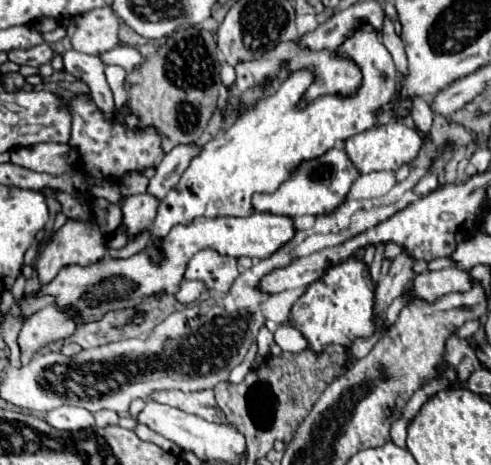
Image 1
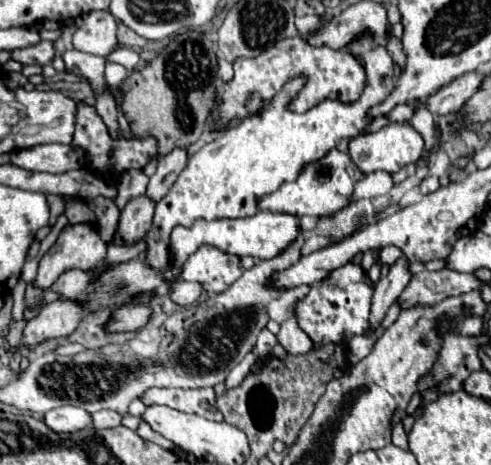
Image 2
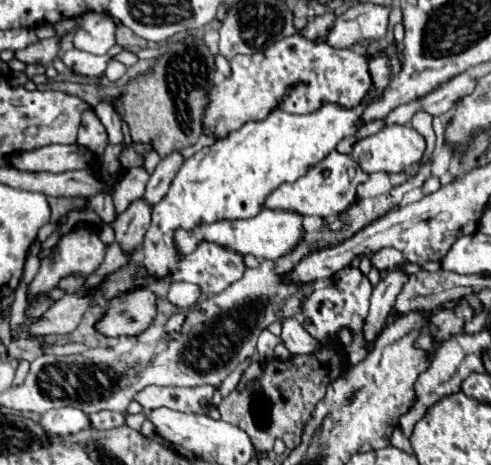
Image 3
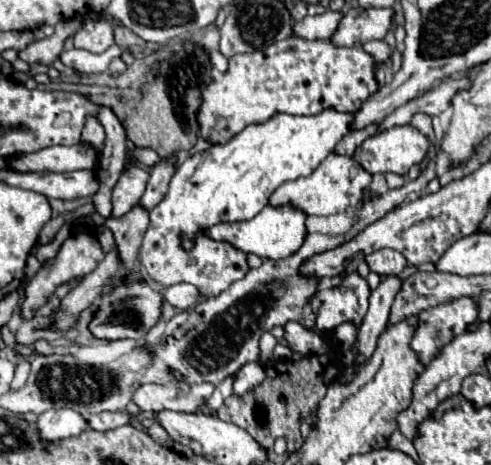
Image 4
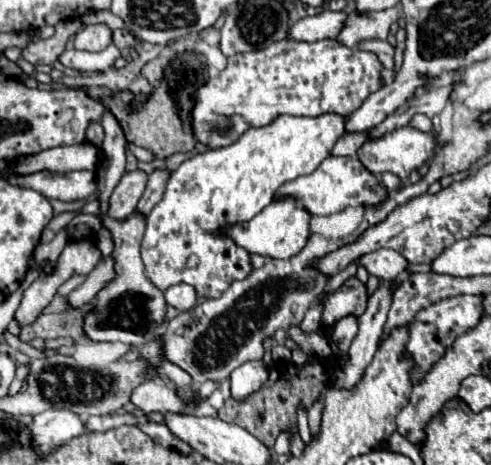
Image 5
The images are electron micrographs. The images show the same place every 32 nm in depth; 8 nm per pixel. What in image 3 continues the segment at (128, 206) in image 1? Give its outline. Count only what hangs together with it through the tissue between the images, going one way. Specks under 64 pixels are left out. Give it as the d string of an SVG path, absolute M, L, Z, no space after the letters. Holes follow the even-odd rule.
M136 200L110 224L124 254L132 254L142 244L142 238L150 226L150 210L152 208L144 200Z

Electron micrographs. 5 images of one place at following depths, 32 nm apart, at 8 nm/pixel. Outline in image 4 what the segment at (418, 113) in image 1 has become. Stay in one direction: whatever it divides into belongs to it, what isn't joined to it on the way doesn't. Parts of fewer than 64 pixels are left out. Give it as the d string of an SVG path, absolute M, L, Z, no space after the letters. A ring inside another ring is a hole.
M418 114L418 116L414 116L412 118L412 122L410 122L416 130L420 130L422 134L426 134L428 138L430 138L430 142L432 144L436 144L436 138L434 138L434 130L432 130L432 118L430 116L426 116L426 114Z

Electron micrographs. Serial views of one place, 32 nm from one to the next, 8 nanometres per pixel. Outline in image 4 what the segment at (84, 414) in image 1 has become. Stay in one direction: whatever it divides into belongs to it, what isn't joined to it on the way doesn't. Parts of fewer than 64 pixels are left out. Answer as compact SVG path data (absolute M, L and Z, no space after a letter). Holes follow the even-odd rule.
M60 408L60 410L48 410L44 414L38 416L36 420L36 430L38 430L38 436L44 444L50 444L50 442L60 442L68 436L78 436L80 432L84 432L88 428L86 420L70 410L70 408Z

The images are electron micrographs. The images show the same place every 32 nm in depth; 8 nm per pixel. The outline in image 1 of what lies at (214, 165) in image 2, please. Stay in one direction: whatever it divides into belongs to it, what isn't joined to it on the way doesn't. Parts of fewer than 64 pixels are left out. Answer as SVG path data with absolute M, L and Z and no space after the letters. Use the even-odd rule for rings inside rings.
M362 24L352 32L338 52L352 58L362 70L362 86L354 98L322 96L308 102L304 110L296 110L306 88L312 82L312 72L294 72L276 94L262 98L254 108L244 112L232 128L220 132L210 140L198 156L192 158L180 182L168 192L156 210L154 224L150 228L150 246L160 250L160 242L168 236L176 224L190 224L194 218L218 218L218 216L250 216L252 196L274 192L282 182L294 176L296 168L304 160L314 160L334 148L338 142L348 140L376 124L376 110L384 106L396 92L396 68L390 52L378 42L376 32Z

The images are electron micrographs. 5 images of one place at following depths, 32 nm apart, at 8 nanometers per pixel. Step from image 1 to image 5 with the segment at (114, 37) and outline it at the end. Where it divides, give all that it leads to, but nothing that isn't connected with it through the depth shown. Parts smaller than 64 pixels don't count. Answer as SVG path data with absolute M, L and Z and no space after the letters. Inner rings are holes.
M104 24L96 26L86 26L76 34L74 48L76 50L86 50L86 52L100 52L112 42L112 32Z

